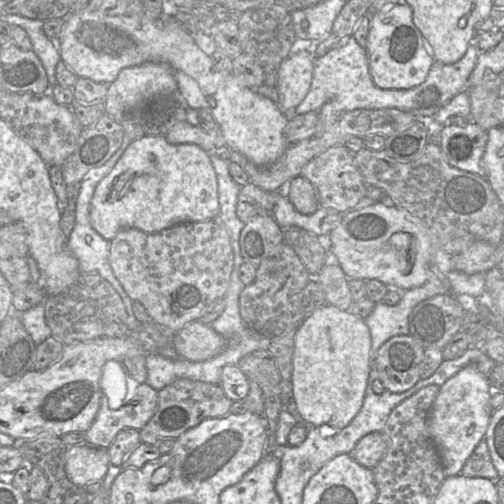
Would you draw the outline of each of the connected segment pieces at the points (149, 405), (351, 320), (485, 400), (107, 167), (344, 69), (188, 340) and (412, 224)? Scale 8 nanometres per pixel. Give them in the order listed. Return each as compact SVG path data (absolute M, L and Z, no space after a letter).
M132 378L126 379L126 383L127 394L123 400L123 406L119 409L112 410L108 405L108 398L102 396L94 421L90 428L84 432L85 444L108 449L120 431L127 428L140 431L152 418L157 407L158 391L147 383L139 384Z
M327 304L309 314L295 333L292 359L292 402L308 427L327 425L336 429L345 428L360 411L370 373L370 330L362 318Z
M474 365L464 367L440 386L427 418L427 428L446 477L459 475L480 440L485 438L494 410L489 402L491 395L488 377Z
M124 134L123 142L117 151L100 167L91 169L86 173L79 186L79 193L76 199L75 208L75 224L67 240L68 250L78 259L80 273L97 273L102 278L107 280L120 295L126 312L128 314L128 332L130 329L135 329L140 323L133 312L132 304L133 300L124 291L122 285L115 277L111 268L109 259L109 242L104 239L96 230L92 227L90 221L90 203L94 195L96 186L98 183L112 170L119 158L122 156L126 148L130 144L130 139Z
M353 35L342 38L333 48L321 57L316 57L313 63L313 76L305 98L295 108L296 114L318 111L329 101L335 101L341 112L356 109L385 109L397 108L411 112L420 120L426 120L429 142L440 141L440 133L444 124L432 117L439 109L447 104L455 95L468 91L468 79L476 65L479 48L469 43L464 56L455 63L444 64L434 61L426 79L421 84L410 89L383 89L376 86L369 72L366 49L360 46Z
M194 320L175 334L172 345L181 358L201 362L220 354L226 340L210 325Z
M374 203L360 210L349 211L328 236L331 241L330 251L339 261L348 279L376 279L387 286L395 285L406 291L422 286L428 281L428 269L435 263L438 250L435 232L422 219L405 209L387 207L383 203Z

